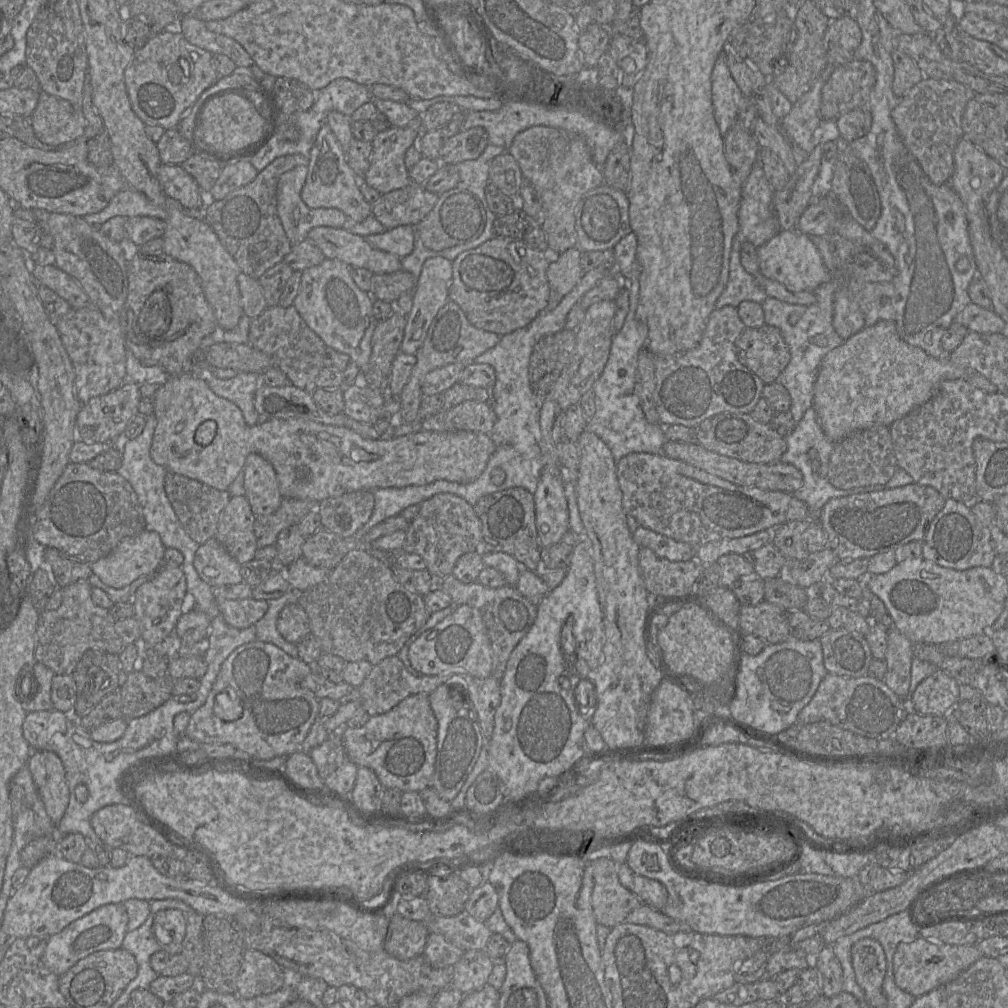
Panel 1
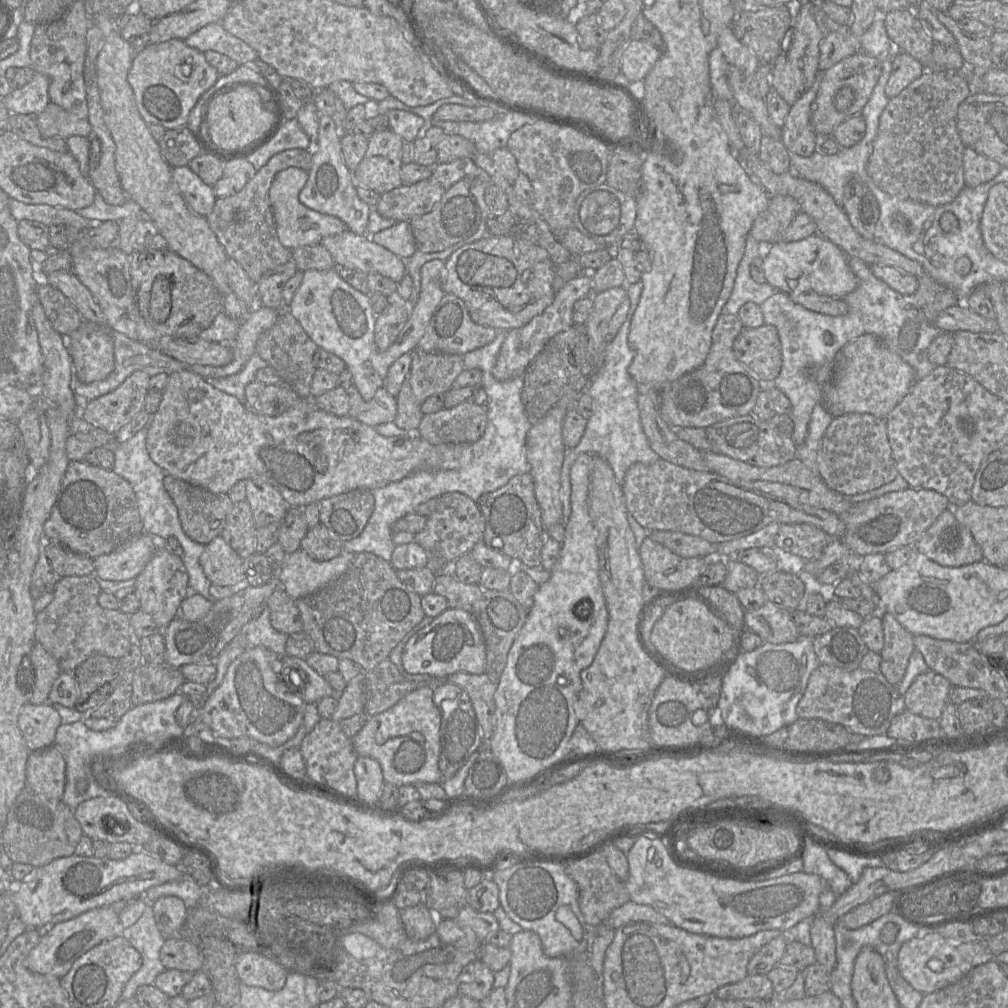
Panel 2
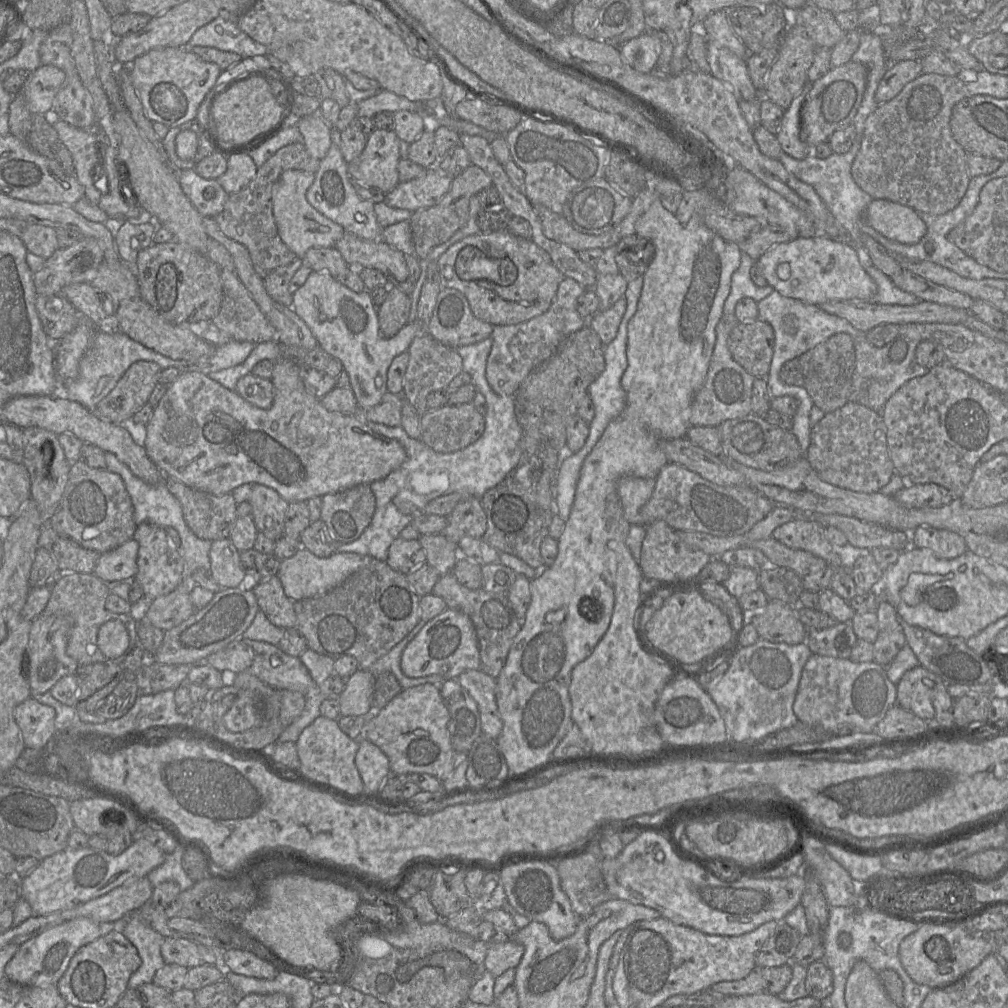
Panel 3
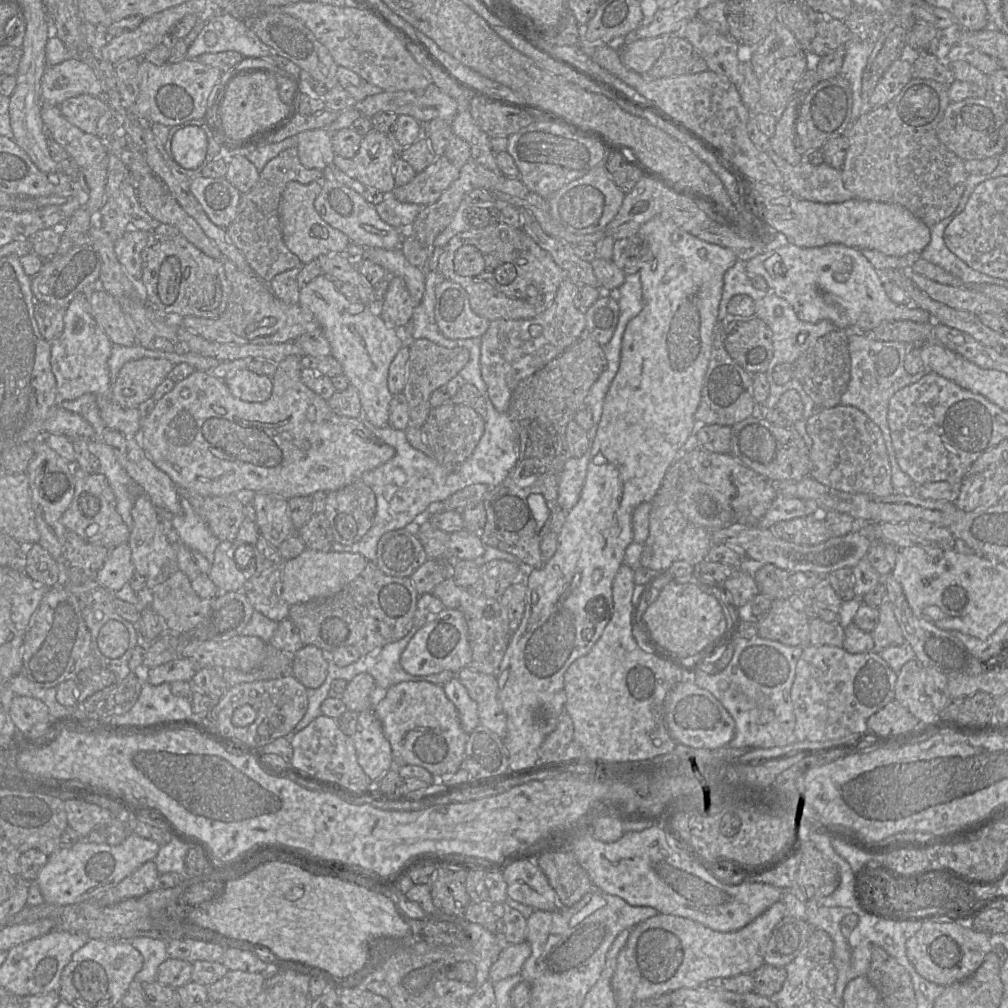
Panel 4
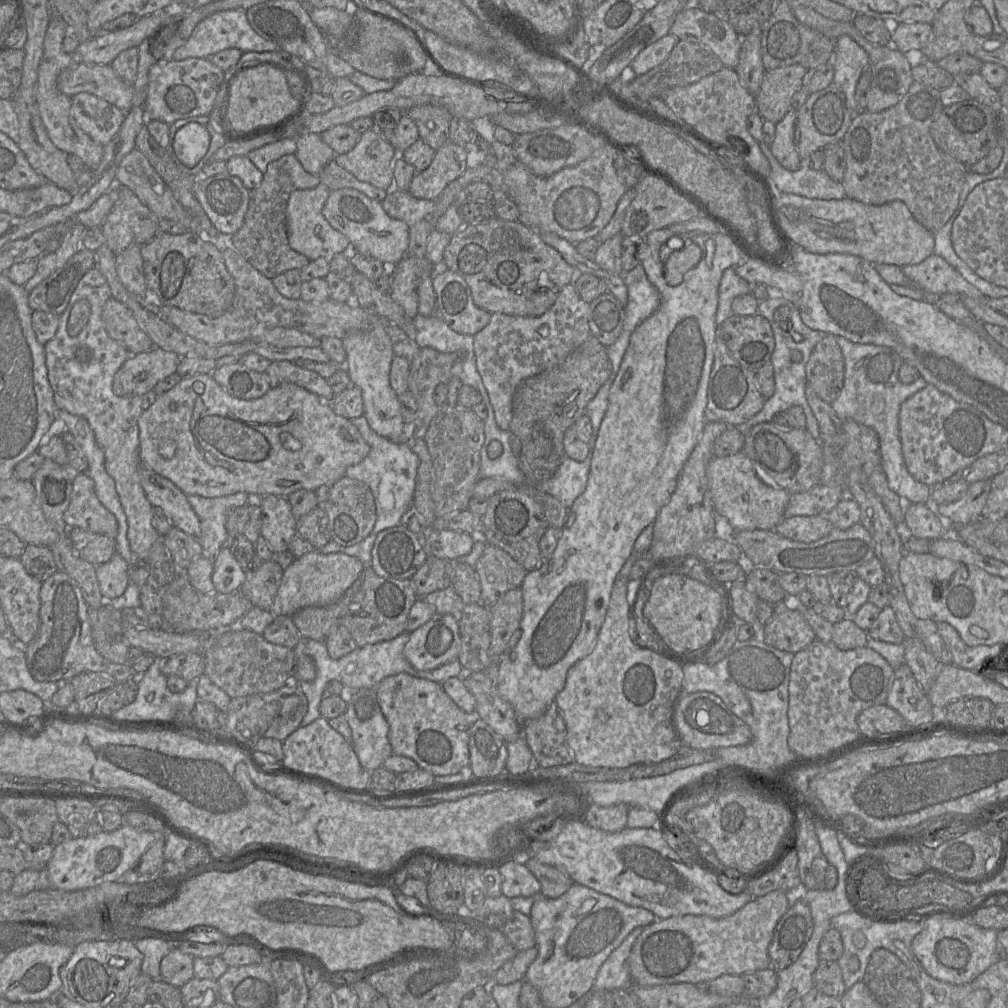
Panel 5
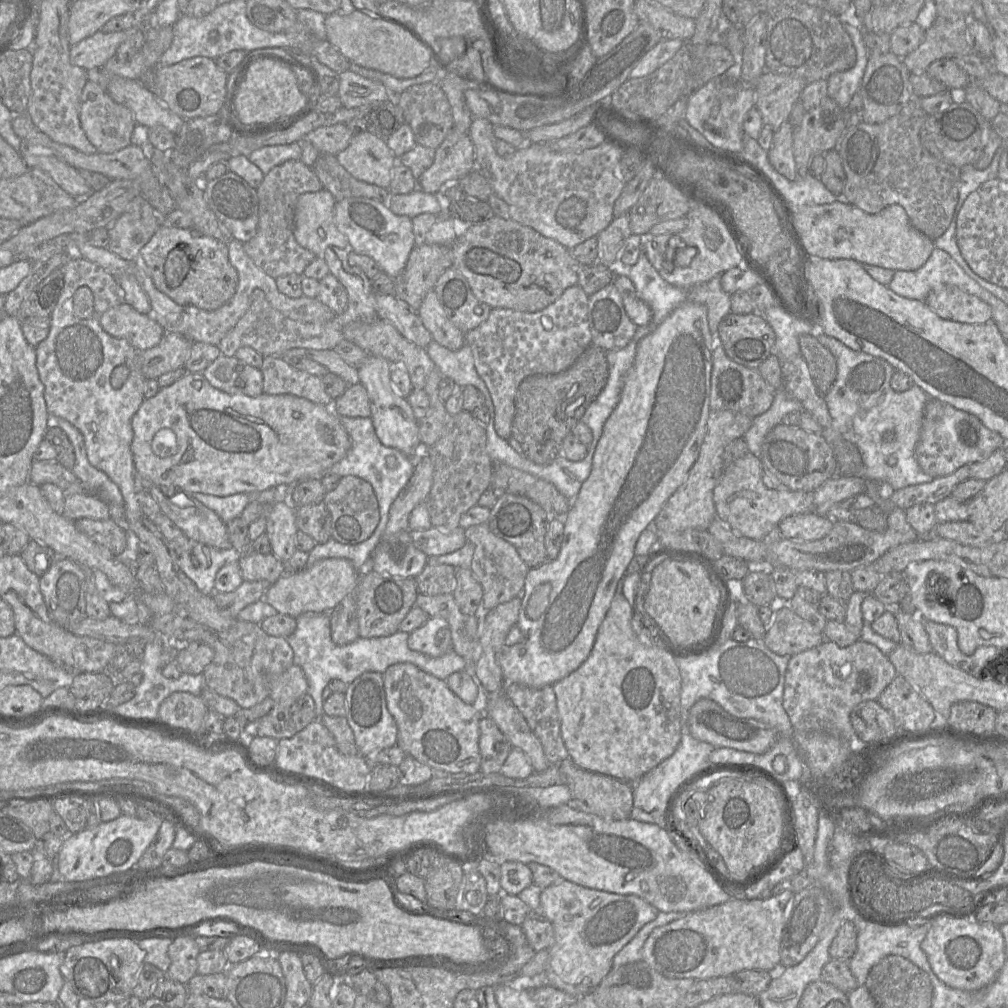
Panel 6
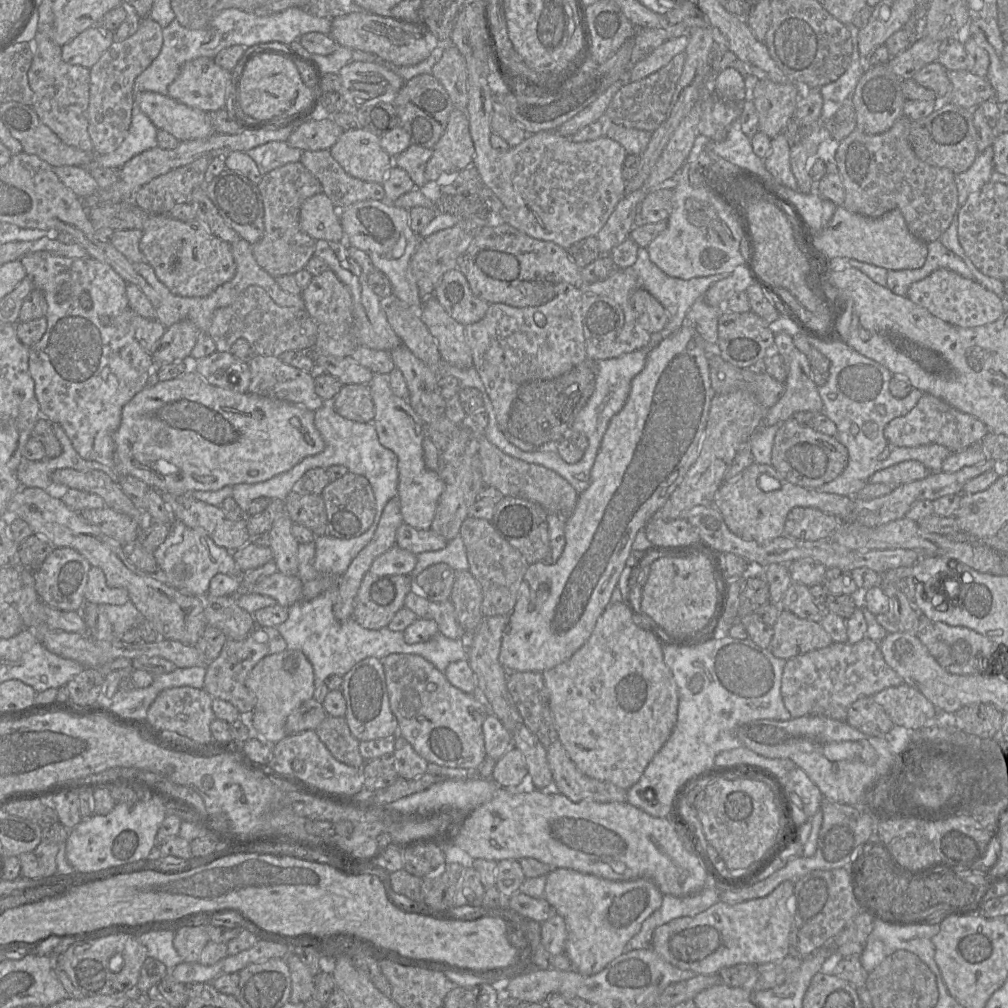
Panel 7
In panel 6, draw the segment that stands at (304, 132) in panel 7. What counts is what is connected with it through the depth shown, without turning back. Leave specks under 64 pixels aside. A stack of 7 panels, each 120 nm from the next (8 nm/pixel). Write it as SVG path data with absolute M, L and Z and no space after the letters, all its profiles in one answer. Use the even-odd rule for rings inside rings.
M343 123L332 126L322 126L308 133L304 141L313 145L320 153L336 156L346 149L353 133Z

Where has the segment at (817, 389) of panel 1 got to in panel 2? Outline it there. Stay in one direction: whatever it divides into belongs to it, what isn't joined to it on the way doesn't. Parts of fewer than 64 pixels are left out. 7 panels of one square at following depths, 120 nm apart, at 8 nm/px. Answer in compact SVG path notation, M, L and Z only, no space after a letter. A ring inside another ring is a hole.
M863 334L844 345L836 355L833 377L821 402L832 417L851 413L887 415L902 401L915 383L913 368L874 334Z

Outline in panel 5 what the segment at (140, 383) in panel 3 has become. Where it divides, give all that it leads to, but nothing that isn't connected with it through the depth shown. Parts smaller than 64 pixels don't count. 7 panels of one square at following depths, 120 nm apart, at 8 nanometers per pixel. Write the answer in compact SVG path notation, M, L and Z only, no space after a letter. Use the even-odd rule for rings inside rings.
M154 346L138 354L130 354L114 375L112 390L117 396L143 396L156 384L176 372L181 357Z

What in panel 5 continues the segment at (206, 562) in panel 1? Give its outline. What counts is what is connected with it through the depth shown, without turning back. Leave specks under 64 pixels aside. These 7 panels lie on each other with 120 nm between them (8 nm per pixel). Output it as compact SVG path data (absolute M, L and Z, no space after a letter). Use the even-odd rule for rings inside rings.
M228 534L225 545L213 560L212 582L215 590L220 593L240 591L246 579L246 572L235 554L230 550L232 539Z

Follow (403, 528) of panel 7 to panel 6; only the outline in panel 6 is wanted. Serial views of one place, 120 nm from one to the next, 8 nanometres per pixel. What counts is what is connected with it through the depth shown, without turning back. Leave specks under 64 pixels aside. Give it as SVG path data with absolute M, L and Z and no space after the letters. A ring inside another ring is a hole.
M432 526L427 530L409 530L409 534L414 546L431 557L462 548L467 542L464 530L458 527L452 531L445 531Z

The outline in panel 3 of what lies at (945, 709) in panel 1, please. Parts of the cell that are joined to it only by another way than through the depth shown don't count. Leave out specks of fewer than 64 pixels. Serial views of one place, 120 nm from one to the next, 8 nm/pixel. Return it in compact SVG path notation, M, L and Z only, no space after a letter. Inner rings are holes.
M919 665L905 672L897 684L896 704L919 718L934 722L933 689L943 680Z

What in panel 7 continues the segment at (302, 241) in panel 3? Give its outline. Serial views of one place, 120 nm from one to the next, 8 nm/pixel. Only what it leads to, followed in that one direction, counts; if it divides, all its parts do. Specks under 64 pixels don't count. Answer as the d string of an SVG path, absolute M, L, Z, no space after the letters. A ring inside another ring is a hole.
M323 192L306 199L302 204L300 227L316 241L345 242L339 210Z

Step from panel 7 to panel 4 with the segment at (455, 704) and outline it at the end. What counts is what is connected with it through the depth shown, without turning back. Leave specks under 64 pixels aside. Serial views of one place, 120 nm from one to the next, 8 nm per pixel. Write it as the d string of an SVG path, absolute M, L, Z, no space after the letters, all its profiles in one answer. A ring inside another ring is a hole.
M426 681L397 683L376 695L373 711L382 725L385 738L390 743L395 767L421 766L429 771L434 779L445 779L463 766L468 734L462 729L458 711L446 696L443 685Z

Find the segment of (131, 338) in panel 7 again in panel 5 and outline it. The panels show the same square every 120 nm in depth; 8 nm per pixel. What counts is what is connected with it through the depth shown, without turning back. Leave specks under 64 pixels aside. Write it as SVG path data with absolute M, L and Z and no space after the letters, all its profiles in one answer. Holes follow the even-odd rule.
M97 267L90 269L81 278L70 297L66 309L59 315L59 325L55 335L44 344L47 377L53 390L57 410L65 410L73 415L81 416L89 423L97 444L104 451L105 469L115 482L116 491L127 517L127 537L131 551L136 558L145 560L150 566L151 574L146 583L151 584L155 588L164 588L175 578L178 569L164 544L164 536L161 536L153 526L153 506L146 497L139 479L138 419L143 412L142 396L117 396L112 390L114 375L127 360L130 353L121 343L112 339L105 330L102 311L110 297L111 293L108 283ZM80 299L86 299L90 304L89 320L79 334L70 336L67 330L68 318L74 304Z

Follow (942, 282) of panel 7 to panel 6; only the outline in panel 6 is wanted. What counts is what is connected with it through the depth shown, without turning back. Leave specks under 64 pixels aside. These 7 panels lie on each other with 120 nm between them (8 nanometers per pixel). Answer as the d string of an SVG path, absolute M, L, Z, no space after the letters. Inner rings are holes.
M955 286L933 289L925 303L943 319L977 324L992 320L990 305Z

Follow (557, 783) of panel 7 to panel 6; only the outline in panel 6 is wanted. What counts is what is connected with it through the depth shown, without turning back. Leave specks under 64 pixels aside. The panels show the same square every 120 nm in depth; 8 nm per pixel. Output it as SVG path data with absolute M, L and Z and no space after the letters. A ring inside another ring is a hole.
M569 758L557 764L562 775L566 778L566 786L570 790L570 800L567 803L576 810L584 813L593 814L607 821L620 821L630 818L630 813L633 807L633 789L632 784L620 781L610 776L589 772L575 765Z

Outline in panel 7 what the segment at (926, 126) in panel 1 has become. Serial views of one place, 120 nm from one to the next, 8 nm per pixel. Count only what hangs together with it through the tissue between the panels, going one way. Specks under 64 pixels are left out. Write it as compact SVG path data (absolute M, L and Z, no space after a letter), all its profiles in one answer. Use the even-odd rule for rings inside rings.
M901 116L887 131L871 135L855 129L834 154L845 189L842 206L870 218L899 209L909 231L926 243L938 240L949 228L958 204L955 173L920 160L909 142L912 121Z

